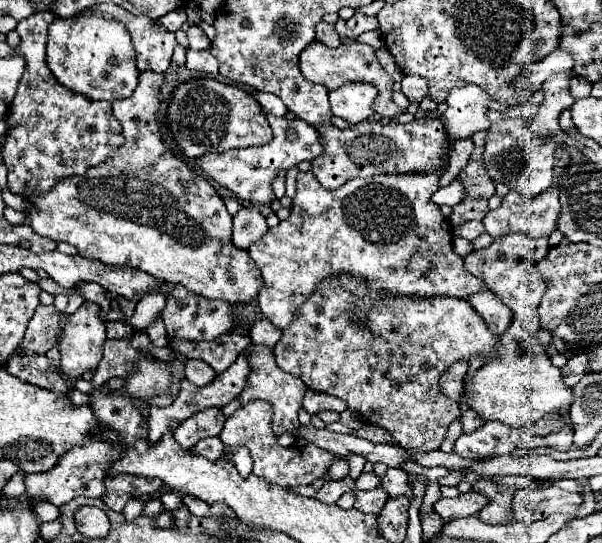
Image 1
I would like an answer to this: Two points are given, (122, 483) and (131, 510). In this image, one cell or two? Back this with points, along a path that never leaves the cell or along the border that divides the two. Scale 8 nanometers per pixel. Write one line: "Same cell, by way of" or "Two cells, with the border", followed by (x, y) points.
Two cells, with the border (123, 513), (124, 507), (130, 500), (150, 495)

